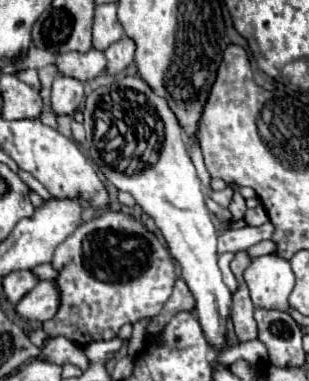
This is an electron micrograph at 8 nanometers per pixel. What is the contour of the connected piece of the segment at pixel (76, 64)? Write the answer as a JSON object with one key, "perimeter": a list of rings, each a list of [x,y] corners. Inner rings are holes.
{"perimeter":[[[91,48],[87,54],[65,52],[65,54],[59,54],[55,60],[59,74],[75,76],[77,80],[83,80],[83,82],[93,80],[99,74],[103,74],[105,64],[107,64],[107,60],[105,60],[103,52],[99,52],[95,48]]]}

